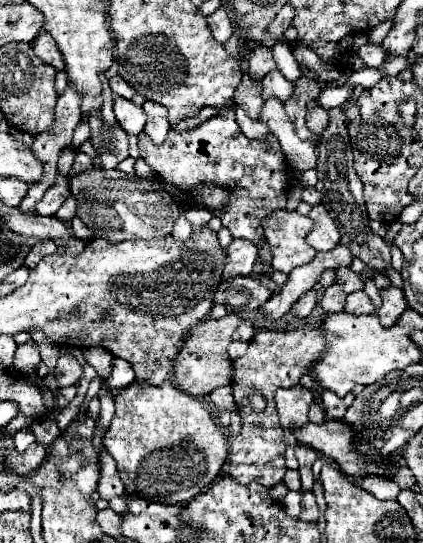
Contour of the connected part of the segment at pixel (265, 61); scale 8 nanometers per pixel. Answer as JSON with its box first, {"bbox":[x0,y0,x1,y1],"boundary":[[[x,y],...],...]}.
{"bbox":[248,45,274,81],"boundary":[[[258,45],[252,55],[248,57],[248,65],[250,65],[250,77],[254,77],[256,81],[262,81],[262,77],[266,77],[274,67],[274,59],[272,59],[272,53],[270,53],[270,47],[262,47]]]}

